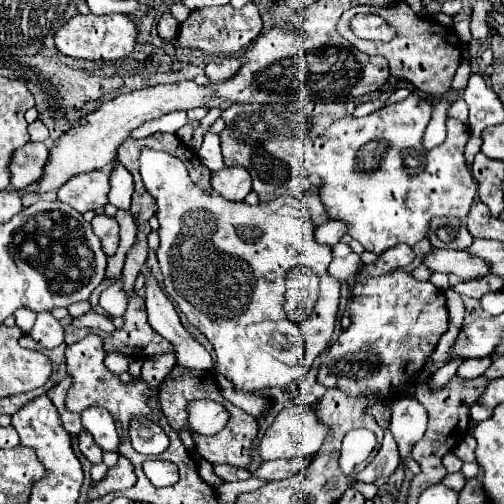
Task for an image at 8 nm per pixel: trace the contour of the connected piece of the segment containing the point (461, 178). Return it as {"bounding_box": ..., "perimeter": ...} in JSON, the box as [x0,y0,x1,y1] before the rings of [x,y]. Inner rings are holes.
{"bounding_box":[316,94,476,256],"perimeter":[[[410,94],[406,100],[396,102],[396,104],[392,104],[392,106],[384,106],[384,108],[380,108],[380,110],[364,116],[364,118],[352,118],[352,116],[342,118],[342,120],[352,120],[352,142],[350,142],[350,148],[348,148],[348,144],[344,146],[344,142],[342,142],[342,146],[336,146],[336,172],[316,172],[316,174],[322,178],[322,182],[320,182],[320,200],[322,200],[328,216],[330,216],[330,220],[348,222],[348,234],[350,234],[354,240],[358,240],[368,252],[374,252],[374,254],[380,256],[380,254],[384,254],[388,248],[392,248],[392,246],[396,246],[396,244],[402,244],[402,242],[408,244],[408,246],[414,246],[416,242],[420,242],[422,238],[426,238],[426,234],[428,234],[428,220],[430,220],[432,216],[464,218],[464,216],[468,214],[470,206],[472,206],[474,200],[476,200],[476,180],[472,178],[470,168],[468,168],[468,164],[466,164],[466,160],[464,160],[464,146],[466,146],[468,136],[470,136],[468,126],[466,126],[464,122],[460,122],[460,120],[448,118],[448,120],[446,120],[446,128],[448,128],[446,142],[442,142],[440,146],[436,146],[436,148],[432,148],[432,150],[426,150],[424,144],[422,144],[422,136],[424,136],[424,130],[426,130],[426,126],[428,126],[428,122],[430,122],[430,116],[432,116],[432,104],[430,104],[430,100],[424,100],[424,98],[416,96],[416,94]]]}

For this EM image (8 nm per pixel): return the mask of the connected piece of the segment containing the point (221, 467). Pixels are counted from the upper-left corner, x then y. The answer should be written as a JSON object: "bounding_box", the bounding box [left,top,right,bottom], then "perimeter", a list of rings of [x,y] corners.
{"bounding_box":[214,464,250,482],"perimeter":[[[216,464],[214,472],[224,480],[224,482],[234,482],[234,480],[248,480],[250,472],[246,468],[236,468],[228,464]]]}

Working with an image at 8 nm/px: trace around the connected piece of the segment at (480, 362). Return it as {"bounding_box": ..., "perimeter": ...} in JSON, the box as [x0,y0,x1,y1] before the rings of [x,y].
{"bounding_box":[458,358,492,378],"perimeter":[[[470,358],[470,360],[464,360],[464,364],[458,368],[458,376],[464,376],[464,378],[478,378],[484,374],[484,370],[492,364],[490,358]]]}

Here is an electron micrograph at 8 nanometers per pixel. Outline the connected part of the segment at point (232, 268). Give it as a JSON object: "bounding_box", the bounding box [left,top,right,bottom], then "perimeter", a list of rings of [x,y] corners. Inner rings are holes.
{"bounding_box":[140,148,340,392],"perimeter":[[[144,148],[140,154],[140,174],[144,186],[158,204],[156,218],[160,224],[160,246],[156,254],[160,270],[164,274],[164,288],[188,318],[188,322],[194,324],[210,340],[218,356],[216,372],[226,376],[242,392],[258,392],[264,388],[286,386],[298,380],[304,374],[304,368],[309,370],[320,352],[331,343],[340,312],[340,282],[334,280],[326,270],[332,262],[332,246],[320,246],[314,240],[314,224],[302,202],[292,196],[278,196],[268,204],[248,206],[244,202],[226,200],[220,194],[204,194],[192,184],[184,164],[178,158],[168,152],[150,148]],[[294,266],[306,266],[318,274],[318,304],[312,316],[306,322],[298,324],[305,348],[301,364],[292,364],[292,368],[284,368],[284,364],[242,364],[242,329],[252,328],[252,324],[260,322],[292,322],[288,314],[284,313],[286,310],[282,304],[288,290],[288,270]]]}

